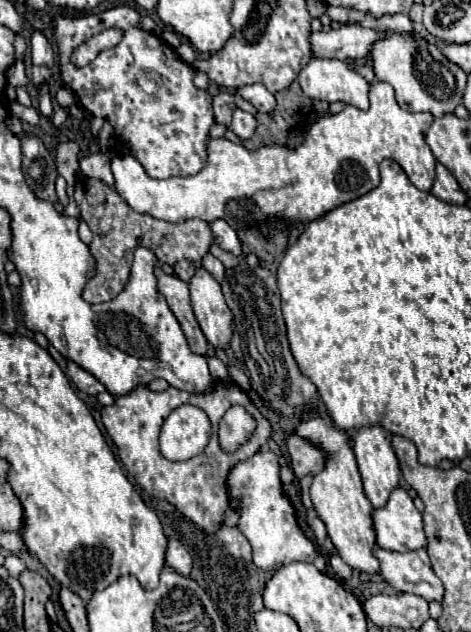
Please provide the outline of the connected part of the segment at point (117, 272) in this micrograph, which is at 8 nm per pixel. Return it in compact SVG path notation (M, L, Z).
M79 179L75 185L75 201L81 209L81 219L93 231L89 253L93 255L95 269L83 289L83 297L89 303L111 301L113 297L121 293L121 289L127 283L129 269L133 263L133 251L137 245L153 249L159 263L175 265L179 259L201 261L201 257L209 251L209 245L213 243L209 223L199 221L199 219L191 219L185 223L169 223L169 221L153 219L151 215L141 215L133 211L113 187L109 187L107 183L99 179L97 179L97 191L93 183L93 195L87 191L85 179Z

